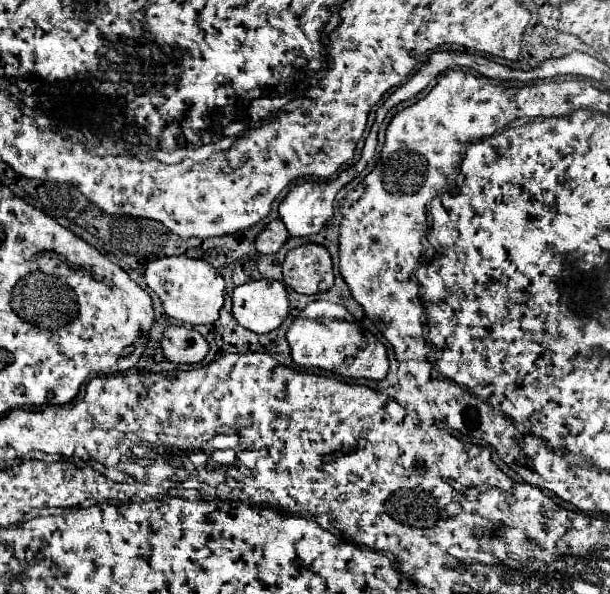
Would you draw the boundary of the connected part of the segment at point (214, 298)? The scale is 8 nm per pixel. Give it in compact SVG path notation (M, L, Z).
M169 256L159 258L147 264L145 268L145 282L149 290L153 290L167 316L197 326L197 324L209 324L219 318L219 310L223 306L223 294L225 294L225 280L209 262L195 260L187 256Z

